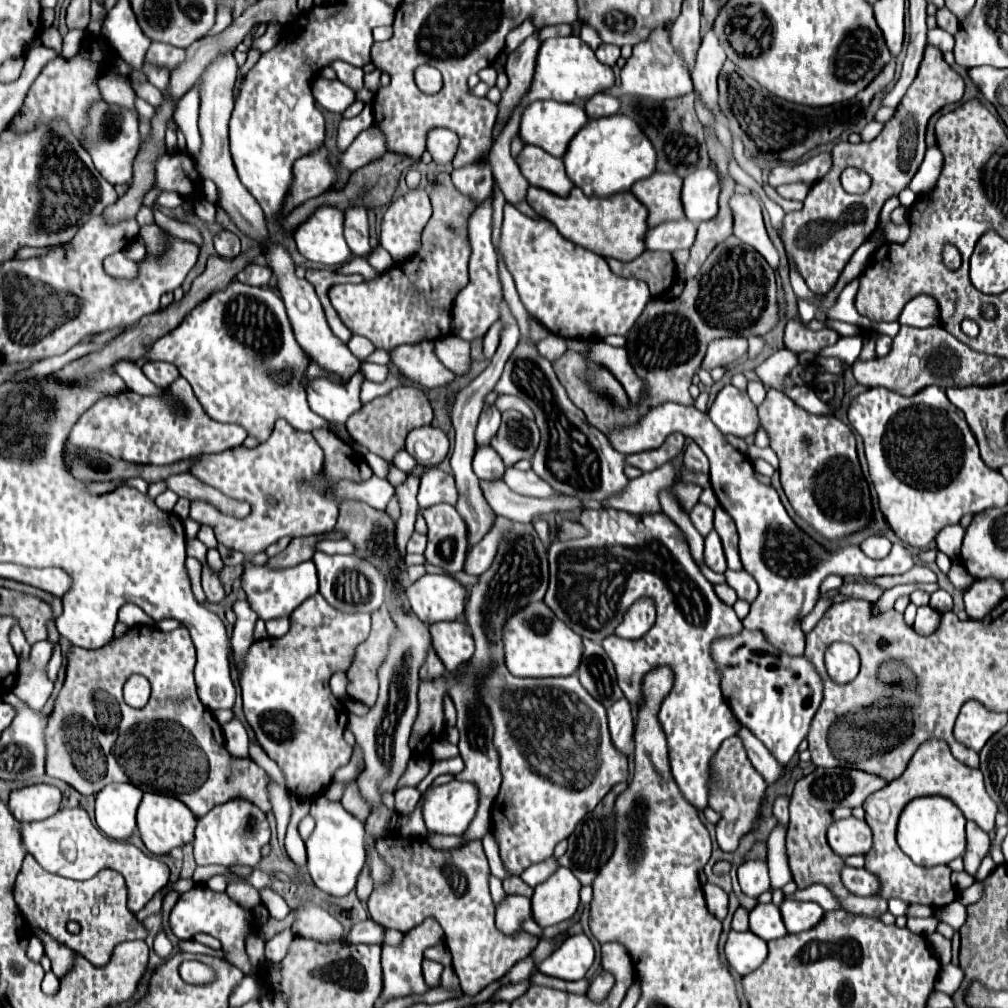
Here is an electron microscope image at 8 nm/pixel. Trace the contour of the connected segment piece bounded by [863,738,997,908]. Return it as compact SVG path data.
M927 740L919 746L919 750L913 754L907 770L889 782L883 790L877 790L875 794L867 796L863 802L865 808L865 820L873 830L873 848L867 852L865 868L881 878L881 892L883 898L901 898L907 904L927 904L931 908L947 906L955 900L955 890L951 884L951 868L949 866L935 866L935 868L923 868L911 862L907 854L899 848L895 840L895 828L899 814L903 808L921 796L945 796L949 798L967 820L973 820L977 826L981 826L985 832L991 832L995 828L995 814L997 806L991 800L991 796L985 790L983 774L981 770L973 770L959 760L953 758L947 742L943 740Z

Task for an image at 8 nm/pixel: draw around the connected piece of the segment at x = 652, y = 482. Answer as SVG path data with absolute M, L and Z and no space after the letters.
M667 462L657 470L645 472L635 480L629 480L627 490L623 494L615 496L602 502L605 508L615 508L615 510L627 510L633 514L647 514L647 512L657 512L661 510L657 492L665 486L671 486L675 480L675 470L673 464Z

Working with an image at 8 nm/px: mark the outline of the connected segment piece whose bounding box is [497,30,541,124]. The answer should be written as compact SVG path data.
M535 30L529 38L525 38L525 42L513 50L507 58L505 64L505 72L509 76L509 86L507 90L501 94L501 102L499 102L499 122L507 122L513 108L519 104L519 100L523 98L523 94L527 92L531 78L533 78L533 70L535 70L535 62L537 62L537 52L541 46L541 38L539 38L539 30Z

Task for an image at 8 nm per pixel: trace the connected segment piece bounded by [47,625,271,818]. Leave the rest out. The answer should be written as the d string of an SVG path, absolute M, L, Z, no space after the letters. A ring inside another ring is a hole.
M181 625L171 632L161 632L155 626L133 626L123 638L113 638L99 650L73 646L67 654L67 660L67 678L55 700L55 708L47 726L49 776L67 782L83 796L97 794L111 782L133 782L145 792L165 794L181 800L197 818L205 816L213 806L225 804L227 800L239 796L257 804L263 812L271 810L267 796L269 776L253 760L229 758L221 725L199 700L197 686L191 674L196 664L196 649L185 626ZM131 674L143 674L151 682L151 698L139 710L123 702L121 690ZM77 724L85 726L85 732L69 736L67 730Z

